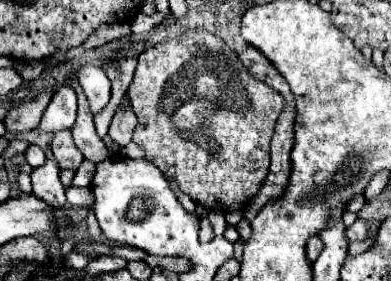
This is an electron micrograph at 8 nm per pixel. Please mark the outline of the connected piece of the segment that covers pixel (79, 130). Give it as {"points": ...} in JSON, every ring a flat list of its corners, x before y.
{"points":[[70,81,70,85,76,89,76,95,78,95,78,119,76,119,74,127,72,127,74,143,80,149,80,153,84,155,84,159,88,159,92,163,100,163,100,161,110,157,110,151,106,149,104,141,98,137,98,133,94,129,92,113,88,111,88,103,86,103,84,91,80,89,80,83]]}

